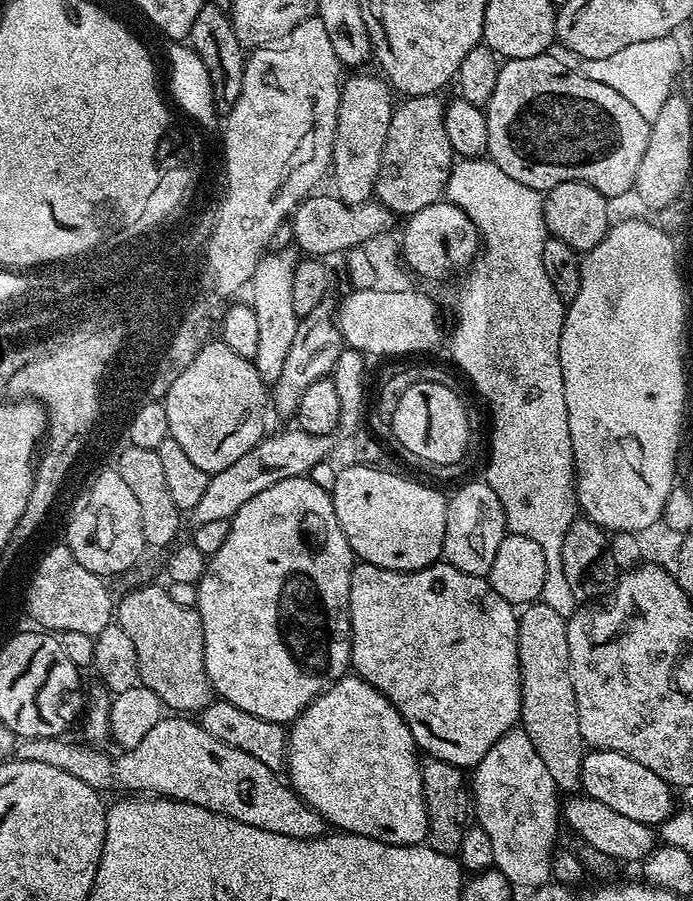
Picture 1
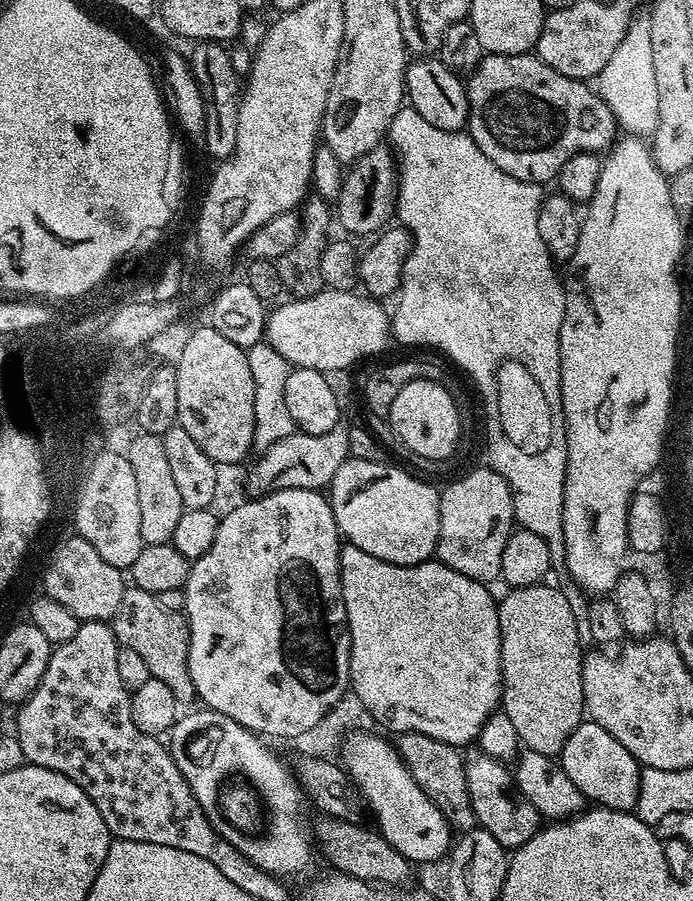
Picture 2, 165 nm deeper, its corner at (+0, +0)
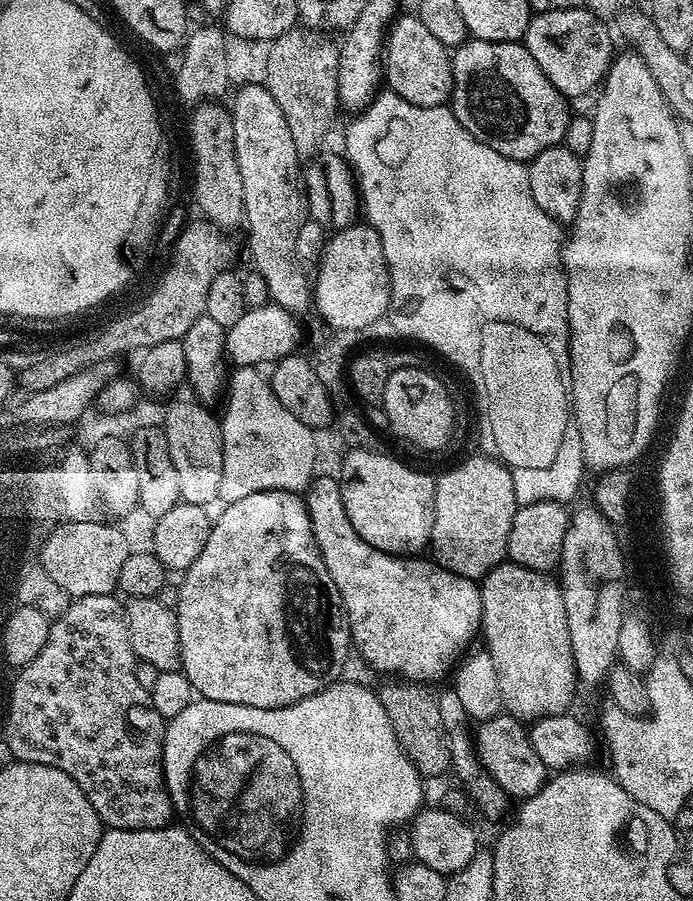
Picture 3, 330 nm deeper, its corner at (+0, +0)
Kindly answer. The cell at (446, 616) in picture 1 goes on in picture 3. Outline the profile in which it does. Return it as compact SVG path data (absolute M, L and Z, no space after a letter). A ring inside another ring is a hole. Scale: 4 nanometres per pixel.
M317 475L306 489L306 503L314 542L322 562L338 586L344 612L348 615L348 629L352 631L353 645L360 648L360 656L376 672L393 672L393 677L409 682L440 680L457 667L458 661L469 651L468 643L477 639L481 631L482 598L475 580L454 574L431 559L391 556L388 552L370 546L354 530L342 502L340 481L335 475Z

